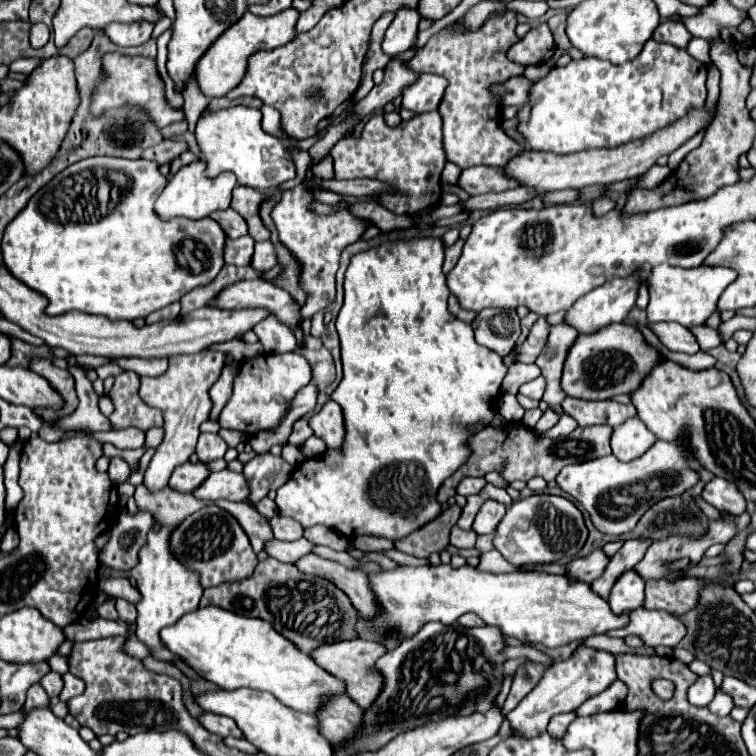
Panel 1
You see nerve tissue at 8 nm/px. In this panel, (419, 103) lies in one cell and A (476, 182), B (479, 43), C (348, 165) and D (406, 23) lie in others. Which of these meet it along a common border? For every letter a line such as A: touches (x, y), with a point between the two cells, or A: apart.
A: apart
B: touches (442, 77)
C: touches (427, 111)
D: apart

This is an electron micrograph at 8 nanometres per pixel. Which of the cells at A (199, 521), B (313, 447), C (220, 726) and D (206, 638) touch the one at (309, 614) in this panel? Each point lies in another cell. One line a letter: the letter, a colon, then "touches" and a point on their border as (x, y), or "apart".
A: touches (234, 582)
B: apart
C: apart
D: touches (260, 619)

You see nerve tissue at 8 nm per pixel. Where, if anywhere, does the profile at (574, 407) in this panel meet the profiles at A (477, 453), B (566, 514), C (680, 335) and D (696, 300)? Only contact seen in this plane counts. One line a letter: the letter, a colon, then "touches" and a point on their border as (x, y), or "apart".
A: touches (596, 424)
B: apart
C: apart
D: apart

